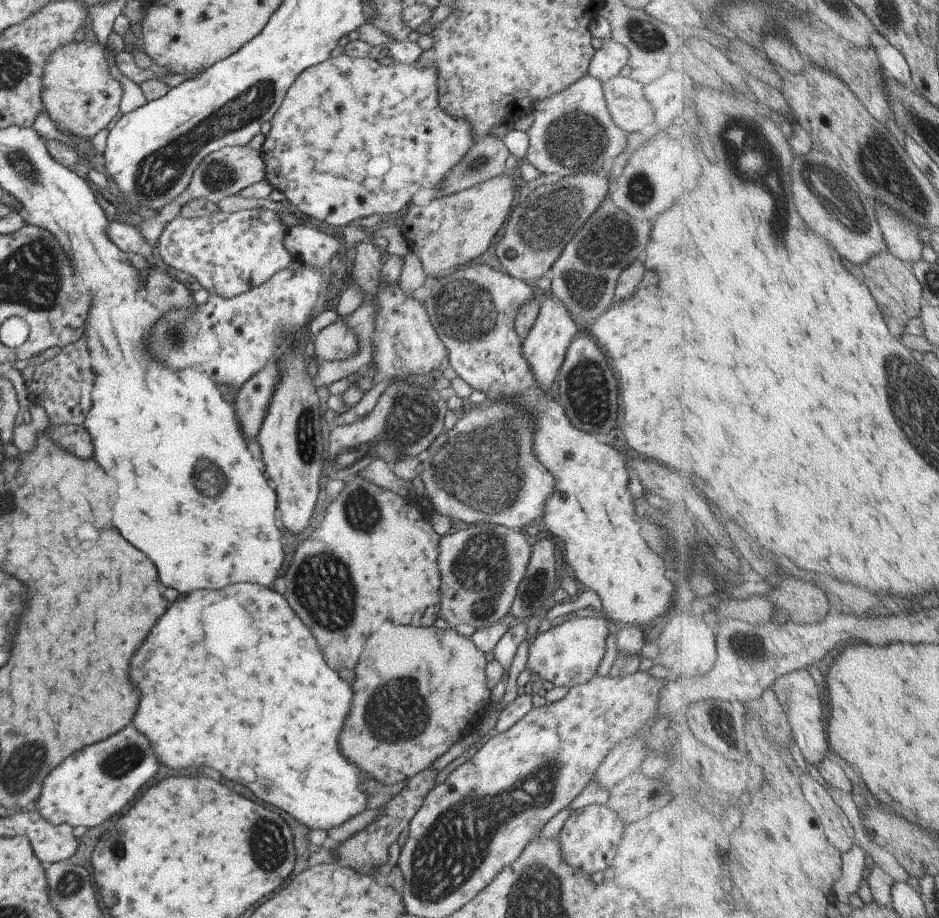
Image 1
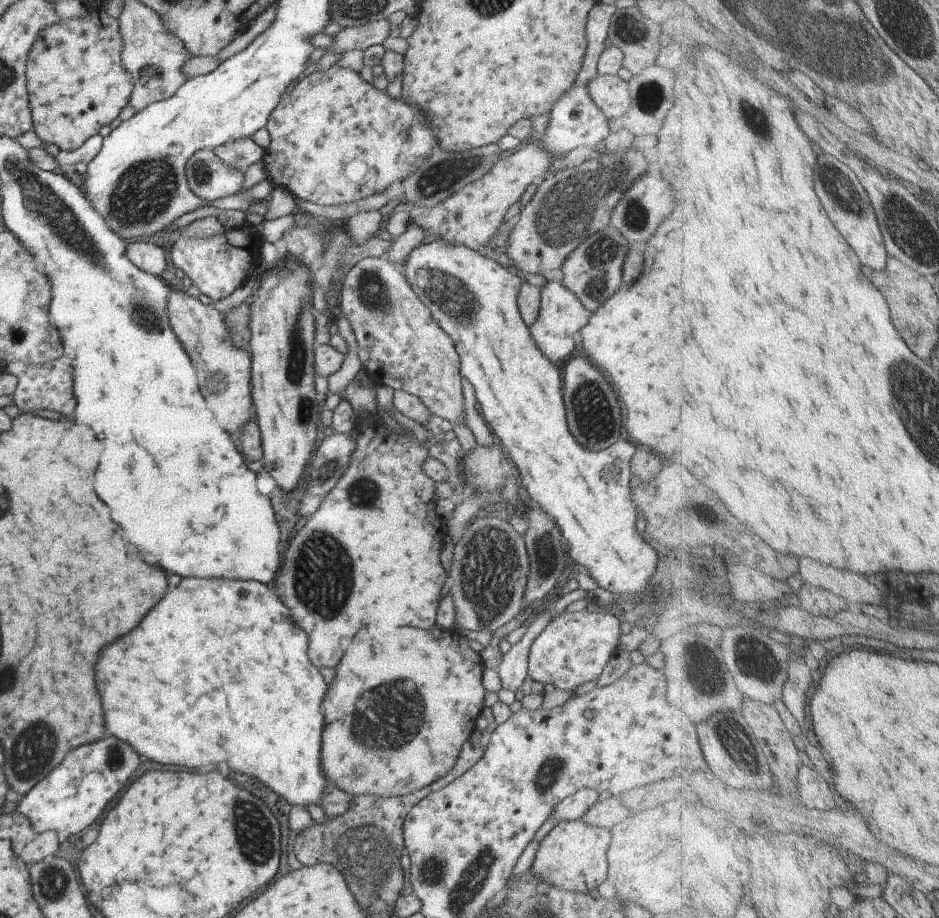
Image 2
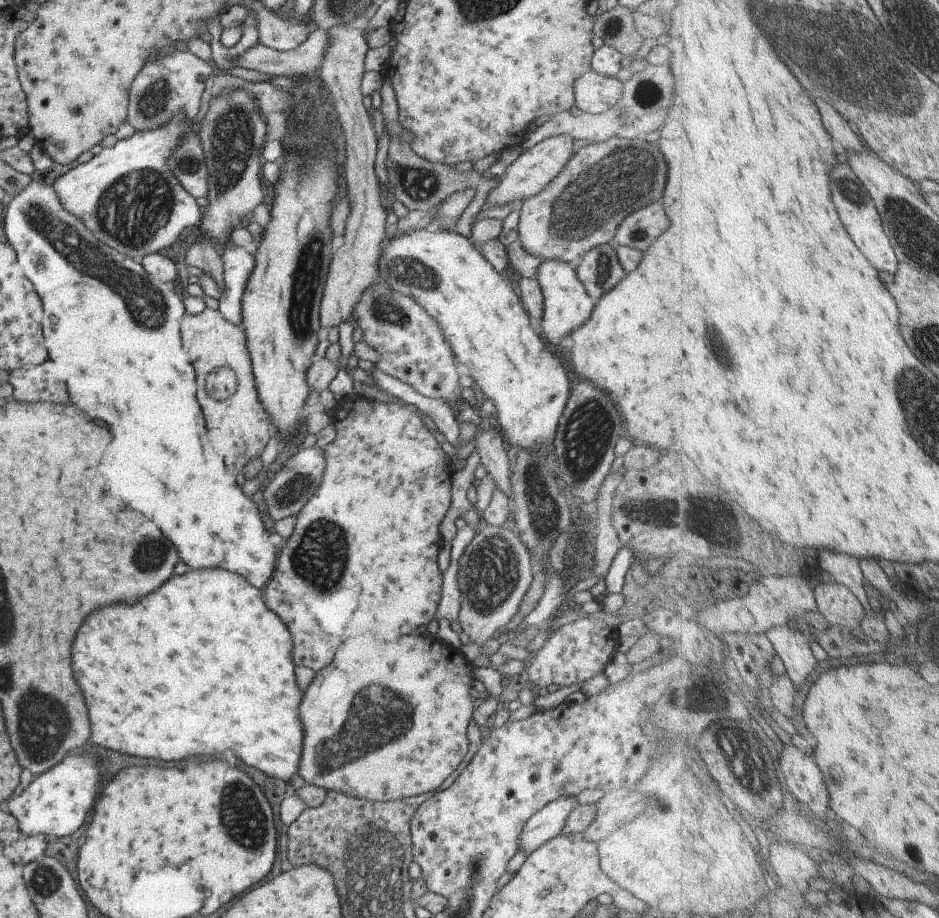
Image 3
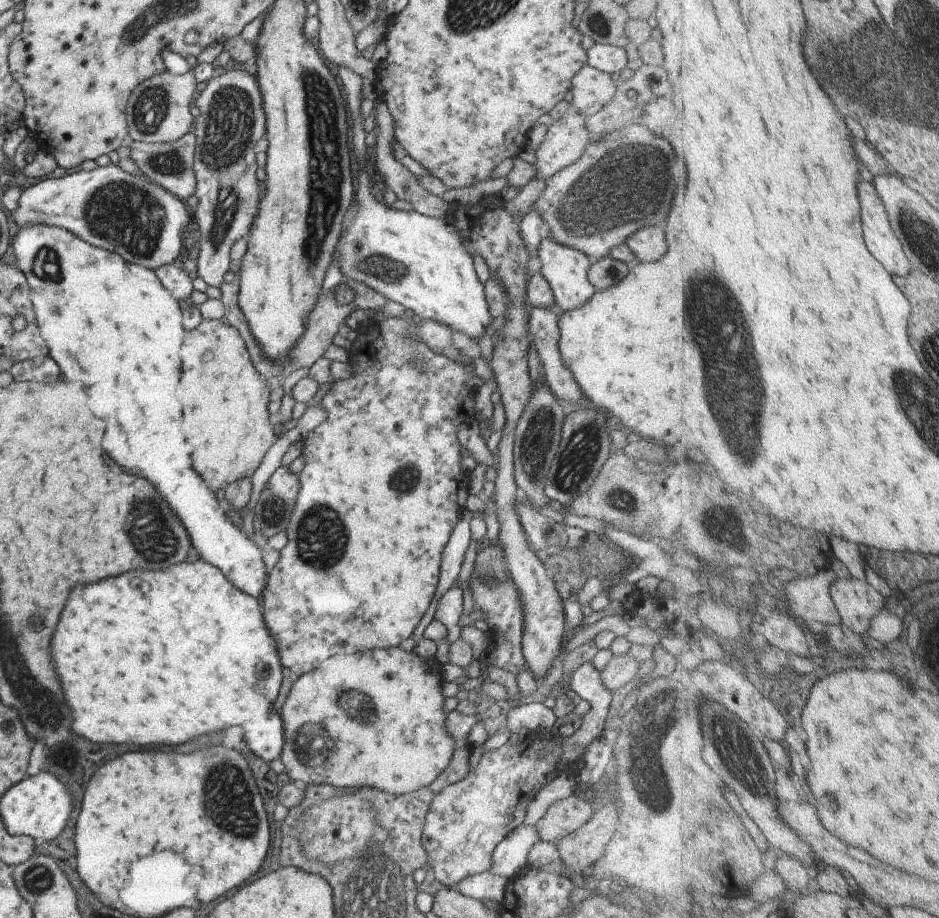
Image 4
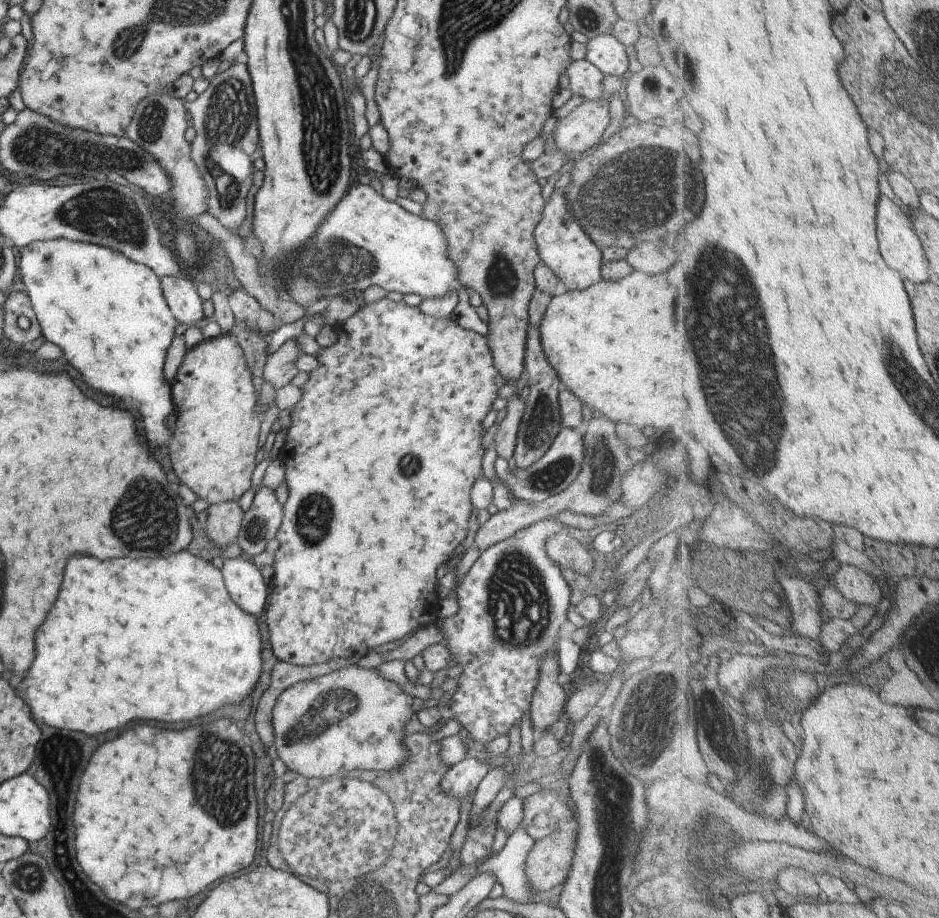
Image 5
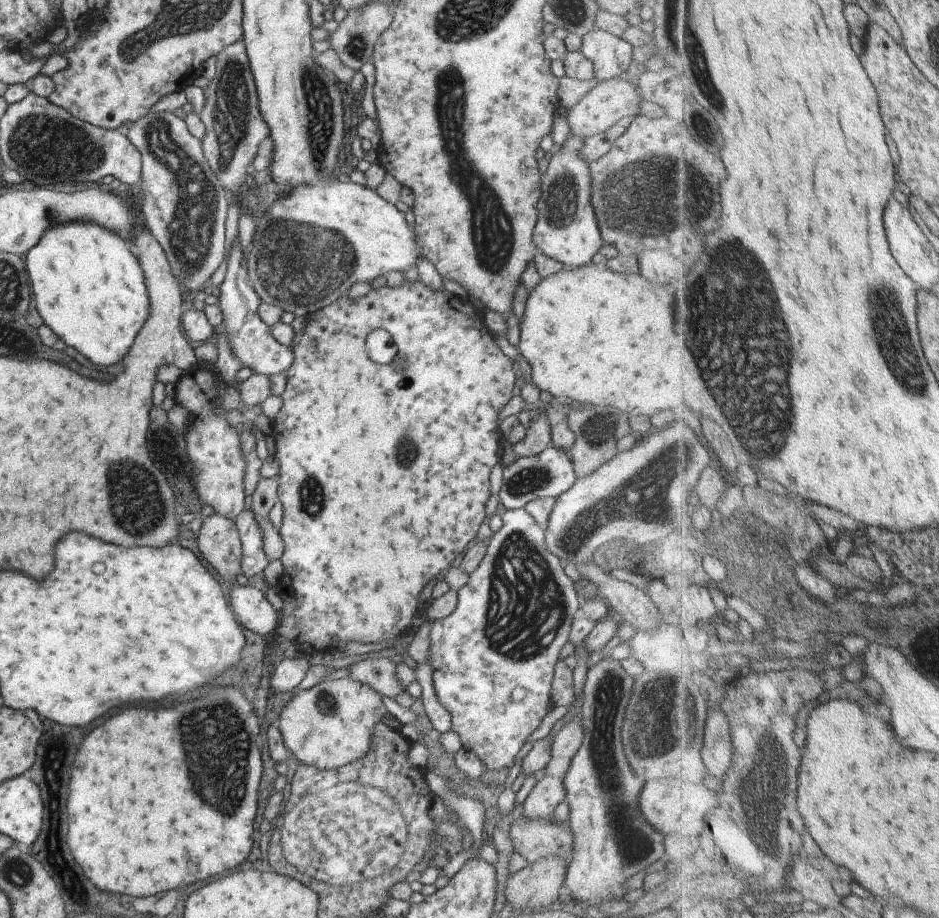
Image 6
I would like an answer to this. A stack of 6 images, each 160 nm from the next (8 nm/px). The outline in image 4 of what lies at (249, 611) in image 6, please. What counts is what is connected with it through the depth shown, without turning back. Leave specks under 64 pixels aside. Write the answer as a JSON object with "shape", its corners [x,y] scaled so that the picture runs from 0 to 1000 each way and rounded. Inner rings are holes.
{"shape":[[[33,245],[18,247],[12,270],[18,292],[27,300],[38,349],[40,363],[52,386],[63,399],[63,405],[71,414],[95,416],[116,416],[116,423],[127,431],[127,442],[131,444],[133,462],[133,484],[122,479],[116,488],[120,501],[120,512],[142,514],[159,523],[178,545],[182,556],[188,560],[197,573],[203,595],[212,601],[212,609],[230,617],[239,629],[252,642],[271,653],[277,653],[283,638],[284,626],[278,593],[267,593],[260,583],[240,564],[240,559],[231,547],[235,539],[220,532],[214,521],[203,512],[206,486],[195,473],[195,447],[201,438],[201,425],[193,420],[192,377],[196,368],[193,344],[195,331],[169,309],[167,300],[150,289],[134,286],[125,277],[101,270],[88,264],[83,257],[63,247]]]}

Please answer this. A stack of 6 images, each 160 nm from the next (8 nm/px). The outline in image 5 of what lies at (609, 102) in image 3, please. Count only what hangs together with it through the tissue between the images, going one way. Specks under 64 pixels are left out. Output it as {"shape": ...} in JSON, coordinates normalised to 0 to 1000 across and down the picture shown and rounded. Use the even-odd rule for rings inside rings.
{"shape":[[[622,63],[607,65],[601,74],[604,81],[604,94],[610,103],[617,103],[622,109],[640,108],[641,78],[625,68]]]}

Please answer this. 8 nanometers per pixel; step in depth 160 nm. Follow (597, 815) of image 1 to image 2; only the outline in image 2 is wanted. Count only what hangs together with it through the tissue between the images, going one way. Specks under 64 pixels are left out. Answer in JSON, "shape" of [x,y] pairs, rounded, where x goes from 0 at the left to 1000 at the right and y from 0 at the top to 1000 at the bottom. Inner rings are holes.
{"shape":[[[619,892],[597,894],[573,919],[562,948],[581,965],[625,975],[645,959],[649,905],[624,899]]]}

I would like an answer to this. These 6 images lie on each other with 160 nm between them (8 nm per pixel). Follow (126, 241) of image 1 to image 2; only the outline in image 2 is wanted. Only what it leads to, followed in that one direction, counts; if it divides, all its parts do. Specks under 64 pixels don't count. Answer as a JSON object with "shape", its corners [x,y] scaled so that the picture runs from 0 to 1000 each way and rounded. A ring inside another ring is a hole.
{"shape":[[[150,261],[133,264],[133,266],[135,281],[148,294],[166,302],[176,294],[174,270]]]}

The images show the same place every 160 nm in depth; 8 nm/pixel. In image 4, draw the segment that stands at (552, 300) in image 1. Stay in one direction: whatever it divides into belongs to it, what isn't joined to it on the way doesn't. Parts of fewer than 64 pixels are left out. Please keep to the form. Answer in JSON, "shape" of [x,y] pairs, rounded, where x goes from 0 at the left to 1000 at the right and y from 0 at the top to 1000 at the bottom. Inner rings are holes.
{"shape":[[[577,253],[571,278],[576,289],[573,295],[587,313],[591,337],[594,340],[612,337],[613,333],[621,332],[630,322],[634,316],[625,303],[625,295],[630,289],[630,283],[619,273],[594,265],[580,253]]]}

